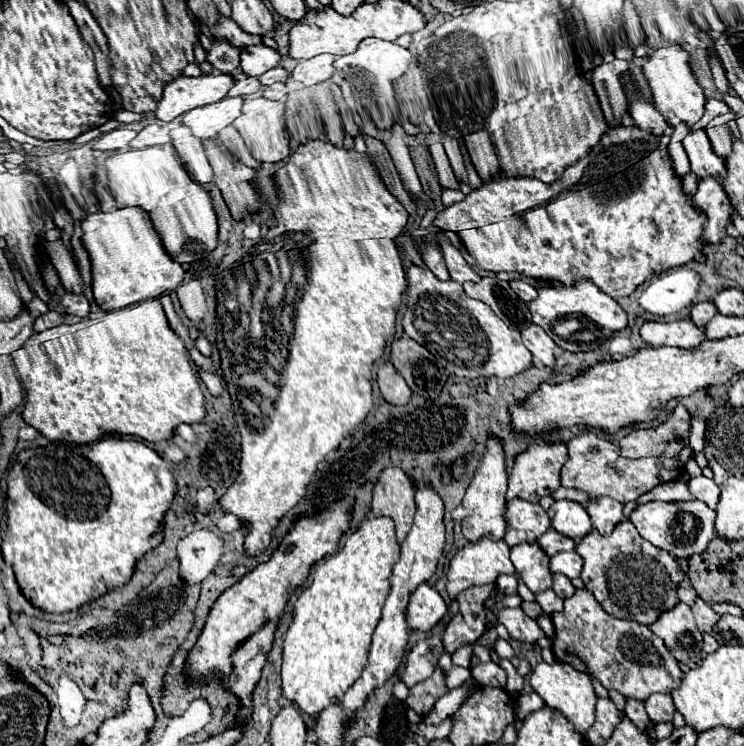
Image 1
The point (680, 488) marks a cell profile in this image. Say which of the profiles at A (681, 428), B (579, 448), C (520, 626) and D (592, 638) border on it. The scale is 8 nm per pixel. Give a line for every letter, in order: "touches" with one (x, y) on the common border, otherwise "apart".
A: apart
B: touches (656, 486)
C: apart
D: apart

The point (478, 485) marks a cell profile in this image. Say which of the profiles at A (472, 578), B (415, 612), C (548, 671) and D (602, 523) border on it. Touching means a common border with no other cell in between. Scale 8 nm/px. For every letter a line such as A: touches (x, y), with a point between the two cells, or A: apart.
A: touches (486, 537)
B: apart
C: apart
D: apart

